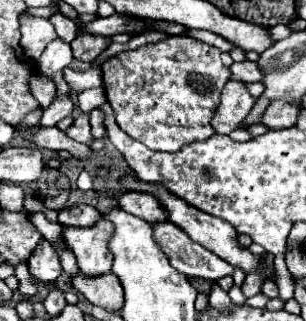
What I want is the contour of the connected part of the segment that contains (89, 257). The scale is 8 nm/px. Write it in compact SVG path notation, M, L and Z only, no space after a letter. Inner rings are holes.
M104 218L98 220L92 228L64 228L64 236L74 250L74 256L80 266L80 274L94 278L110 272L112 256L108 252L108 240L112 224Z

